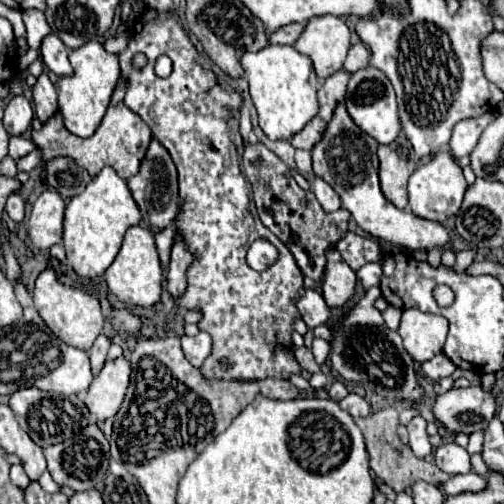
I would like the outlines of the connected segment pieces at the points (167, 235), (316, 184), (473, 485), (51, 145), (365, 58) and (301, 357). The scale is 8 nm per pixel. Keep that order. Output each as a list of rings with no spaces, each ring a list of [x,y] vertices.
[[[173,225],[161,229],[155,235],[155,241],[157,241],[157,251],[159,251],[159,257],[161,257],[161,265],[167,269],[169,253],[171,253],[171,243],[173,243]]]
[[[315,177],[315,181],[313,181],[313,193],[315,193],[317,201],[321,203],[321,207],[325,207],[325,211],[337,211],[341,207],[339,195],[321,177]]]
[[[465,473],[465,475],[453,475],[449,481],[443,483],[443,493],[445,495],[457,495],[457,491],[481,491],[485,487],[485,479],[475,475],[475,473]]]
[[[121,81],[117,91],[113,93],[111,105],[99,125],[99,129],[95,131],[93,137],[89,139],[81,139],[73,133],[67,131],[61,113],[55,113],[39,131],[33,133],[33,141],[35,145],[43,151],[43,163],[49,163],[55,157],[69,157],[73,159],[79,167],[83,167],[91,177],[95,177],[105,165],[113,167],[117,171],[117,175],[121,179],[129,179],[139,171],[141,159],[145,157],[145,151],[149,147],[151,141],[151,131],[147,127],[147,123],[135,113],[131,111],[125,103],[123,103],[123,95],[125,95],[125,83]]]
[[[363,43],[353,45],[349,49],[349,55],[347,55],[345,63],[343,63],[343,69],[349,71],[349,73],[357,73],[361,69],[367,69],[367,65],[369,65],[369,53],[367,53],[365,45]]]
[[[295,347],[295,357],[297,357],[301,369],[305,369],[305,371],[309,371],[309,373],[321,371],[321,367],[319,367],[319,365],[315,363],[315,359],[313,359],[313,353],[311,353],[307,347]]]

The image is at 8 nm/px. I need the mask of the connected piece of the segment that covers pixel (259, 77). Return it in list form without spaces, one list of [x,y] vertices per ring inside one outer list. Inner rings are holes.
[[[267,45],[257,53],[245,53],[241,65],[259,113],[259,127],[271,141],[291,139],[317,115],[317,75],[309,57],[289,45]]]

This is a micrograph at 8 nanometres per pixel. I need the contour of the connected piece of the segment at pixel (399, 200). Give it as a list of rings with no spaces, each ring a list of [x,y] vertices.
[[[405,135],[389,145],[379,145],[379,181],[383,195],[399,209],[407,207],[407,181],[419,167],[419,157]]]

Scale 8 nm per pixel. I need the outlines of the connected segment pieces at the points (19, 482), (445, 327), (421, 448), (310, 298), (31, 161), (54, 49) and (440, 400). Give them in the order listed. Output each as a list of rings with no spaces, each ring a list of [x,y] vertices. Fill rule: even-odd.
[[[13,465],[13,467],[11,467],[11,481],[13,481],[17,487],[21,487],[21,489],[25,489],[25,487],[31,483],[31,479],[27,477],[27,473],[25,473],[25,469],[23,469],[21,465]]]
[[[417,309],[403,311],[399,335],[407,353],[423,363],[443,351],[449,331],[449,321],[443,315],[431,315]]]
[[[413,417],[407,425],[409,429],[409,447],[415,457],[425,459],[431,455],[433,447],[429,447],[429,435],[427,435],[427,423],[423,417]]]
[[[307,289],[305,295],[301,299],[297,299],[297,309],[303,315],[303,321],[307,325],[309,331],[313,331],[319,325],[325,325],[331,319],[331,311],[325,303],[325,299],[321,297],[321,293]]]
[[[35,149],[35,151],[31,151],[29,155],[25,155],[25,157],[21,157],[21,159],[17,161],[17,169],[19,169],[19,173],[21,173],[21,171],[31,173],[39,163],[41,163],[41,151]]]
[[[47,35],[43,39],[39,53],[41,53],[41,59],[47,65],[47,69],[53,71],[57,77],[65,77],[65,75],[73,73],[73,67],[67,59],[69,49],[63,45],[63,41],[57,35]]]
[[[479,385],[467,389],[449,389],[435,397],[433,415],[451,433],[467,433],[487,429],[493,413],[497,411],[497,401],[491,393],[483,391]]]

